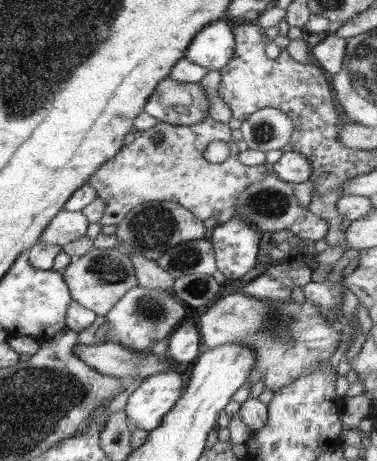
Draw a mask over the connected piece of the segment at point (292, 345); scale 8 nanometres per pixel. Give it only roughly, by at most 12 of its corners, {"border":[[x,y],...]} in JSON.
{"border":[[222,295],[198,317],[201,352],[250,346],[246,385],[272,392],[342,342],[306,299]]}

